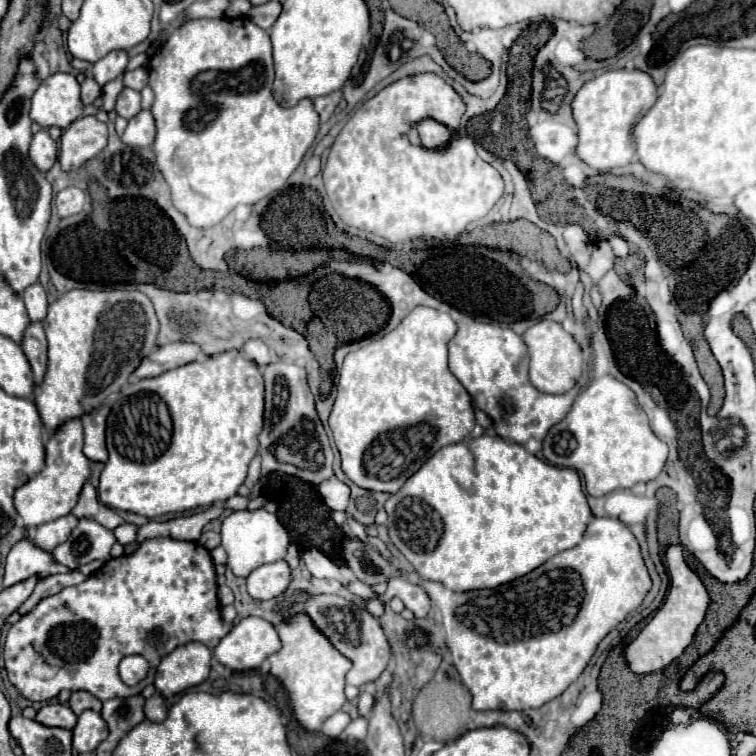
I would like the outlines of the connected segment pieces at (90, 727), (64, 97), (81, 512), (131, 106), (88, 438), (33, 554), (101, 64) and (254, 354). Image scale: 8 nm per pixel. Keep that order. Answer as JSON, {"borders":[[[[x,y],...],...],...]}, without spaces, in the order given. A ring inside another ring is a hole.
{"borders":[[[[83,711],[73,729],[73,749],[77,753],[91,753],[107,735],[109,731],[103,717],[95,711]]],[[[55,73],[55,75],[49,75],[41,85],[39,89],[35,91],[35,95],[31,97],[31,119],[41,125],[41,127],[61,127],[61,129],[67,129],[75,119],[79,119],[83,113],[83,103],[81,103],[81,97],[79,97],[79,83],[73,75],[69,73]]],[[[91,483],[83,485],[79,501],[77,501],[77,505],[73,507],[71,513],[77,519],[87,517],[87,519],[93,519],[93,521],[101,523],[103,527],[109,527],[109,529],[115,529],[115,527],[119,527],[123,523],[123,517],[119,517],[117,511],[113,511],[111,507],[105,507],[103,503],[99,503],[97,491],[93,489]]],[[[123,89],[117,97],[117,105],[115,105],[115,111],[125,117],[125,119],[131,119],[133,115],[137,115],[141,111],[141,95],[133,89]]],[[[99,407],[93,411],[93,415],[85,415],[81,419],[83,429],[85,429],[85,447],[83,453],[91,461],[101,461],[105,463],[107,451],[105,451],[105,417],[107,417],[107,407]]],[[[21,539],[19,543],[13,545],[5,559],[5,579],[3,587],[11,587],[19,581],[25,581],[33,575],[47,577],[53,573],[67,573],[71,569],[59,563],[53,563],[53,557],[47,551],[41,551],[31,543],[31,539]]],[[[123,49],[111,51],[105,59],[97,61],[93,65],[91,73],[93,73],[93,77],[97,79],[99,85],[105,85],[105,83],[117,79],[119,75],[123,75],[125,69],[127,69],[127,63],[129,63],[129,53],[127,51],[123,51]]],[[[251,341],[247,347],[245,347],[245,353],[247,353],[247,357],[251,359],[251,361],[255,361],[255,365],[257,367],[265,367],[265,365],[269,365],[269,363],[273,363],[275,361],[275,355],[265,347],[263,343],[259,343],[259,341]],[[269,351],[269,353],[267,353]],[[263,361],[269,361],[269,363],[263,363]]]]}

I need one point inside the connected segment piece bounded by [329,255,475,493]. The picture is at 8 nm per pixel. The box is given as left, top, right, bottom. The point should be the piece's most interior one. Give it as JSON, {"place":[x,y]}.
{"place":[397,403]}

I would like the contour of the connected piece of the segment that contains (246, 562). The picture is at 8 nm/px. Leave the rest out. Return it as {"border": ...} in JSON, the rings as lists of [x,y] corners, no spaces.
{"border":[[[255,509],[255,511],[235,511],[229,517],[223,519],[221,527],[221,537],[223,537],[223,549],[227,551],[227,567],[237,575],[237,577],[247,577],[253,569],[271,563],[271,561],[281,561],[287,555],[289,547],[289,535],[279,523],[277,515],[267,513],[265,509]]]}

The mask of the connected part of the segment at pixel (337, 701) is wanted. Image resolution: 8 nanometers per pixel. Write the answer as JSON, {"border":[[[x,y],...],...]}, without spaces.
{"border":[[[293,615],[289,623],[277,623],[277,633],[281,639],[281,649],[269,657],[269,673],[277,677],[289,695],[289,707],[295,721],[307,731],[321,731],[325,719],[341,711],[345,699],[345,675],[351,669],[349,659],[345,659],[335,647],[313,627],[307,615]]]}

